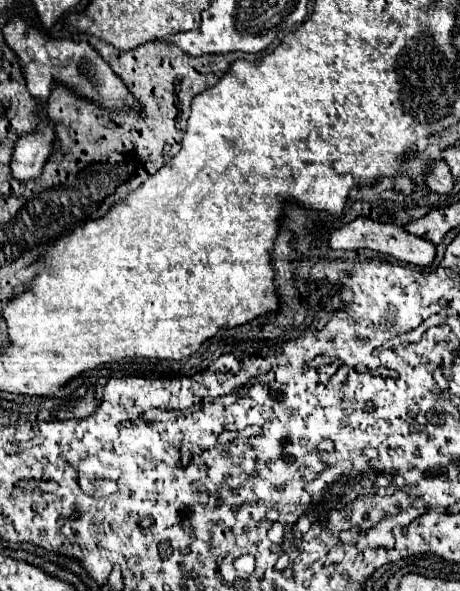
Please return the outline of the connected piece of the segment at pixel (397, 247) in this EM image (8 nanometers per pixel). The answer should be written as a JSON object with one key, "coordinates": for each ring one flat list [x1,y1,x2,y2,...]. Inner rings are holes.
{"coordinates":[[357,218,351,224,333,230,331,232,331,248,335,250,363,250,369,248,373,252,381,252,385,256,393,256,397,260,409,262,409,264,417,264,417,266,429,266,435,260,435,244,409,234,405,228,399,228,395,224,381,224,381,222,373,222,369,218]]}

